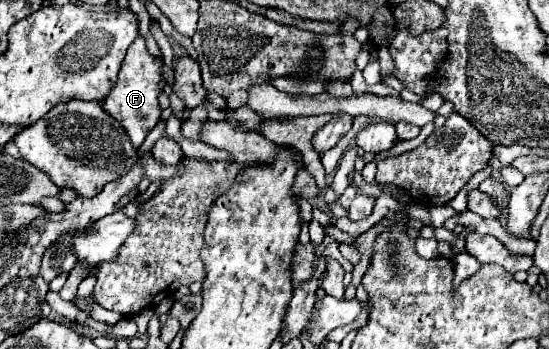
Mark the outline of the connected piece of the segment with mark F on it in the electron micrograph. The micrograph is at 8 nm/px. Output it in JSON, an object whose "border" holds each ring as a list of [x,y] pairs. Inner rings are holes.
{"border":[[[138,37],[128,49],[128,55],[122,63],[122,69],[120,69],[120,75],[118,75],[118,81],[116,81],[114,89],[110,91],[110,95],[102,103],[102,109],[126,129],[126,133],[130,135],[130,141],[134,143],[134,147],[142,145],[146,135],[154,129],[154,125],[160,119],[158,95],[164,87],[164,77],[160,73],[160,67],[162,67],[162,61],[152,57],[148,53],[146,45],[144,45],[144,39]]]}

